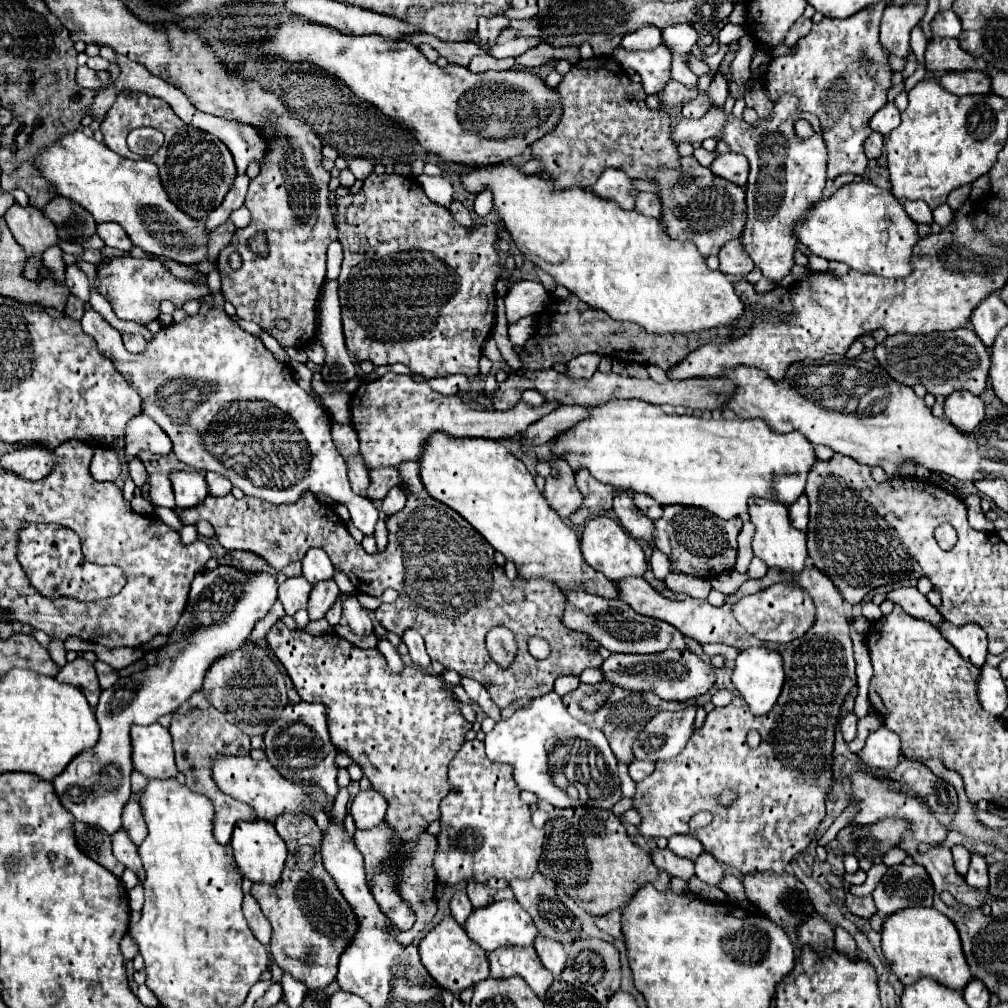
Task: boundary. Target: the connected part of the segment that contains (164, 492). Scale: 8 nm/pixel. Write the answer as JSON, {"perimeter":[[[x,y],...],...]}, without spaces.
{"perimeter":[[[151,474],[149,484],[151,484],[151,498],[153,498],[155,506],[175,508],[173,488],[171,488],[171,480],[167,476],[163,476],[163,474]]]}

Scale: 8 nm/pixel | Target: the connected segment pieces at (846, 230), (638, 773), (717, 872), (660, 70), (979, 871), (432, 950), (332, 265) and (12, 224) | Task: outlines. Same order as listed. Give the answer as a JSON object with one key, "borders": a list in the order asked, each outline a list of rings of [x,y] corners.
{"borders":[[[[865,180],[845,184],[829,198],[813,204],[795,226],[795,236],[821,258],[837,260],[857,272],[883,278],[903,278],[911,272],[909,256],[913,244],[919,240],[917,224],[907,216],[903,204],[889,190]]],[[[635,760],[635,762],[629,764],[629,776],[631,776],[635,782],[641,782],[641,780],[647,778],[653,770],[655,770],[655,764],[649,762],[649,760]]],[[[703,852],[697,858],[697,862],[695,862],[695,876],[699,880],[703,880],[705,884],[709,884],[709,886],[717,886],[723,880],[725,870],[723,870],[723,866],[713,856]]],[[[661,44],[647,52],[629,52],[623,48],[617,48],[613,52],[613,58],[623,66],[635,70],[643,78],[643,90],[647,94],[655,94],[663,90],[663,86],[671,78],[671,52]]],[[[973,854],[971,856],[971,866],[969,872],[965,876],[965,882],[975,888],[975,890],[983,890],[989,886],[989,874],[987,874],[987,862],[983,856]]],[[[451,916],[443,918],[421,942],[419,942],[419,954],[421,962],[427,968],[427,972],[433,976],[433,980],[441,986],[447,988],[453,994],[463,992],[469,986],[479,984],[481,980],[489,978],[489,962],[487,962],[487,952],[479,944],[475,944],[463,926],[459,926]]],[[[339,240],[331,242],[327,248],[327,280],[333,280],[339,276],[339,268],[341,268],[341,254],[343,254],[343,246]]],[[[13,204],[5,212],[5,220],[13,238],[25,250],[27,258],[41,256],[49,246],[59,244],[55,226],[41,214],[41,210],[33,206],[21,208],[19,204]]]]}

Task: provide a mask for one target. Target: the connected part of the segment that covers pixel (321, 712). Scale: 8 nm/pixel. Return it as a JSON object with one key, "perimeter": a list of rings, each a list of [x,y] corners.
{"perimeter":[[[287,704],[281,718],[275,720],[265,732],[265,754],[269,762],[291,782],[315,782],[327,794],[327,814],[331,812],[333,798],[337,796],[337,766],[335,766],[335,746],[327,732],[327,708],[323,704]]]}

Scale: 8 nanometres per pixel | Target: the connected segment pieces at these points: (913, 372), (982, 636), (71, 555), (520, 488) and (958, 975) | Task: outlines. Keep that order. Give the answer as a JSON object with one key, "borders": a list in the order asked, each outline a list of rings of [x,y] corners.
{"borders":[[[[969,328],[931,334],[893,334],[875,346],[875,358],[899,384],[923,384],[933,396],[949,396],[955,390],[969,390],[979,396],[987,386],[989,354],[979,336]]],[[[943,620],[939,626],[939,632],[943,634],[945,640],[949,640],[955,650],[969,660],[975,666],[985,664],[987,656],[987,634],[979,624],[965,624],[965,626],[955,626],[947,620]]],[[[25,524],[19,530],[17,560],[23,566],[29,584],[49,600],[71,596],[83,602],[93,602],[115,596],[125,586],[125,574],[121,568],[87,564],[81,552],[79,536],[71,532],[71,528],[63,528],[57,524]]],[[[437,432],[427,440],[419,464],[419,474],[427,492],[435,500],[463,514],[463,518],[495,550],[499,550],[507,560],[513,560],[517,566],[517,578],[545,578],[559,586],[567,600],[563,626],[587,634],[609,652],[651,654],[667,648],[685,648],[683,634],[671,624],[641,616],[623,600],[605,600],[585,592],[583,556],[575,530],[571,530],[545,502],[531,472],[499,440],[453,438]]],[[[905,908],[905,912],[885,918],[881,934],[883,954],[905,986],[915,984],[919,978],[931,978],[951,990],[963,990],[973,980],[955,926],[935,908]]]]}

